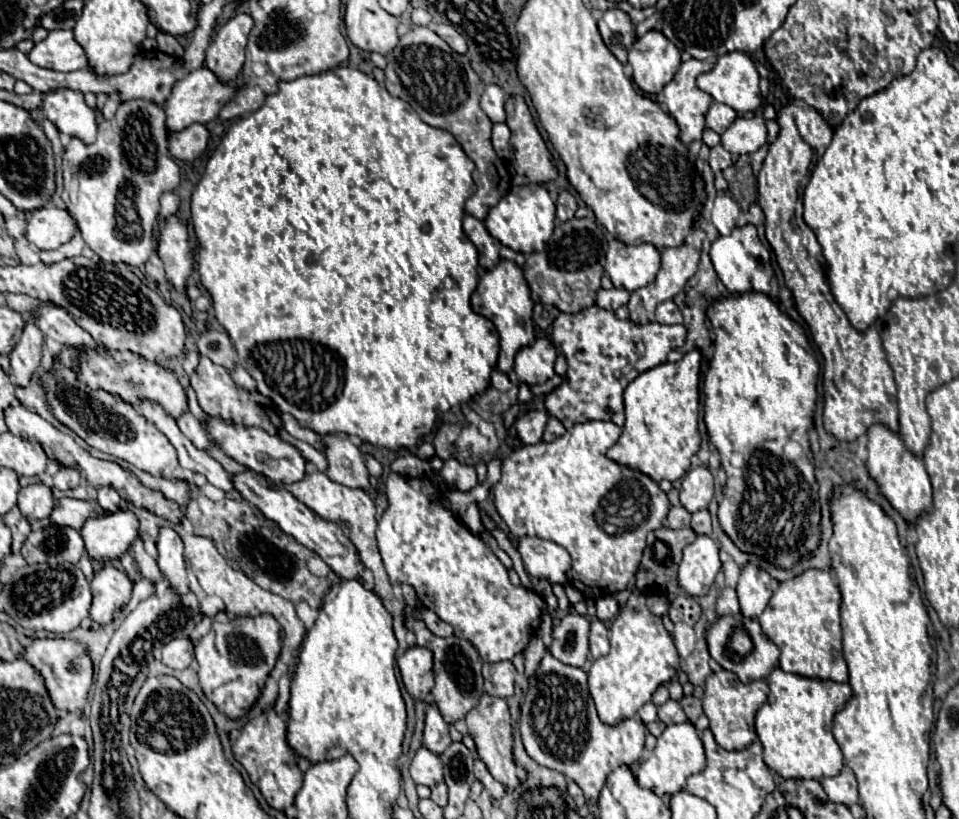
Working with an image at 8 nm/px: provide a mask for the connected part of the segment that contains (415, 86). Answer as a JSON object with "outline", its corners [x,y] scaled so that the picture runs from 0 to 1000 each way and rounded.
{"outline":[[[430,33],[421,45],[417,45],[417,53],[403,67],[403,72],[403,109],[421,121],[442,150],[469,160],[482,177],[484,187],[496,199],[494,223],[498,231],[486,245],[486,260],[496,267],[505,267],[509,255],[515,253],[532,231],[532,211],[523,194],[515,187],[511,170],[515,150],[498,128],[505,101],[490,82],[488,70],[471,62],[471,57],[446,33]]]}

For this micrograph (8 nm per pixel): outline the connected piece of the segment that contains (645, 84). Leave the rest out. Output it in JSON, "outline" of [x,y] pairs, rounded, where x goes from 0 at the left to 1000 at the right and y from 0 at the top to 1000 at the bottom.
{"outline":[[[676,38],[665,45],[655,62],[655,77],[661,84],[661,101],[672,114],[688,114],[690,106],[701,99],[701,92],[709,82],[709,62],[688,38]]]}

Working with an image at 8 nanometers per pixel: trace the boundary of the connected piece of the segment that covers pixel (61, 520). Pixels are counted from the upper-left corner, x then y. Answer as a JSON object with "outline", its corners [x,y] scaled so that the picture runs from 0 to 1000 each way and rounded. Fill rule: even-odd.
{"outline":[[[67,607],[67,609],[60,609],[60,614],[54,624],[54,636],[58,641],[71,641],[71,643],[83,646],[96,624],[98,624],[98,617],[94,612]]]}

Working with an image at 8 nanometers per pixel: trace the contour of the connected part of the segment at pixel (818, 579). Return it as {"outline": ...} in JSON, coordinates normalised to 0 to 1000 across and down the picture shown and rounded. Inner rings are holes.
{"outline":[[[840,695],[828,707],[815,709],[790,758],[799,778],[811,788],[813,814],[818,819],[849,829],[884,832],[878,802],[876,722],[861,695]]]}

